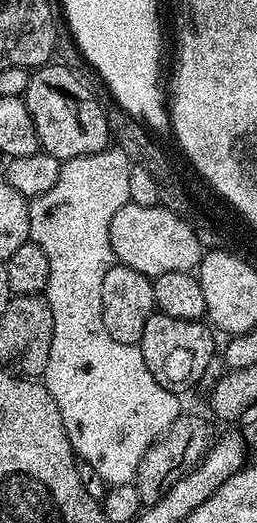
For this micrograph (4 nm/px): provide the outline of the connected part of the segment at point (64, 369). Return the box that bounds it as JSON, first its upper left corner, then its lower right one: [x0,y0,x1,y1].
[29,148,181,487]

